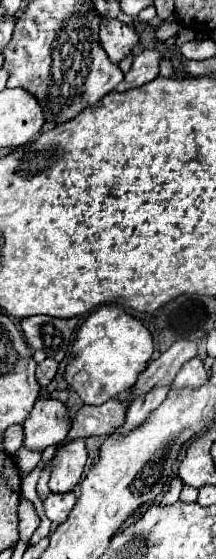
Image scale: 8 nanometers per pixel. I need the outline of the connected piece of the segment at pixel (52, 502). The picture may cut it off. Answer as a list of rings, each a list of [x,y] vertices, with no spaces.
[[[65,492],[65,494],[49,494],[49,498],[43,502],[45,506],[45,516],[55,522],[55,524],[63,524],[69,516],[69,512],[73,510],[77,502],[77,496],[73,492]]]

